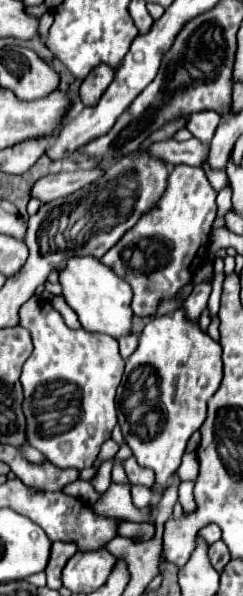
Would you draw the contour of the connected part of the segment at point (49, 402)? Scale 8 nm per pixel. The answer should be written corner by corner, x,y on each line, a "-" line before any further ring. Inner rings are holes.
32,296
20,308
20,326
32,334
34,352
22,368
20,382
24,386
24,414
28,422
28,444
38,448
58,468
90,468
100,452
100,446
110,438
116,426
114,394
124,374
124,360
118,352
118,342
106,334
88,334
86,330
70,330
50,302

